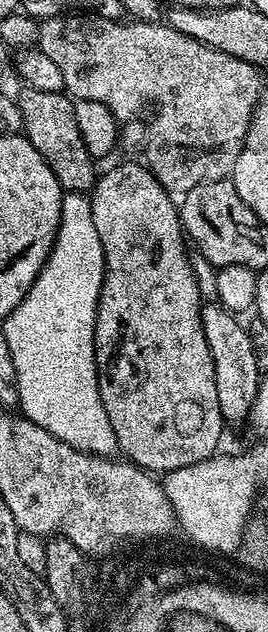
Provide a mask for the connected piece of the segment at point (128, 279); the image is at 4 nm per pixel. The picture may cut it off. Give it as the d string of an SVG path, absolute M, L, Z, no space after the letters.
M144 164L117 165L114 169L107 170L106 173L104 170L98 176L97 183L91 190L91 215L95 223L95 231L99 231L99 243L103 243L103 255L105 256L105 278L99 295L99 307L95 315L97 382L99 383L99 395L103 399L103 407L107 411L107 419L115 431L118 450L140 469L154 475L166 475L177 468L191 467L192 464L207 460L218 452L217 444L221 441L223 420L215 385L215 366L212 362L207 339L204 338L203 323L201 322L203 306L201 292L189 262L190 250L187 248L187 238L181 228L178 202L157 182L152 171Z

